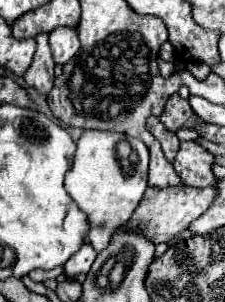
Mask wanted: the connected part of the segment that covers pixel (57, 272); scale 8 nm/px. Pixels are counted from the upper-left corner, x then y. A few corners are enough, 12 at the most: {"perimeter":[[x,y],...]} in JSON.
{"perimeter":[[63,266],[53,270],[31,270],[29,276],[35,282],[57,278],[63,274]]}

